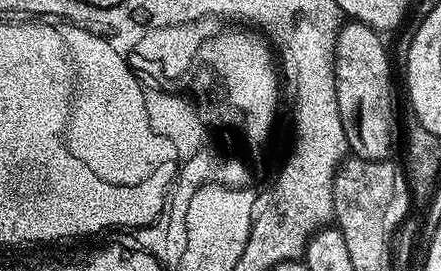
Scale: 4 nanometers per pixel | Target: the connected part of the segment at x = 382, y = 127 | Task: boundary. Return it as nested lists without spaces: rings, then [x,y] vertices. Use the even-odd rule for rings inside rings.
[[[348,21],[339,31],[335,45],[335,91],[338,94],[341,124],[345,128],[347,149],[354,157],[378,162],[390,159],[391,141],[395,138],[395,90],[391,87],[391,62],[383,47],[380,31],[363,22]]]

